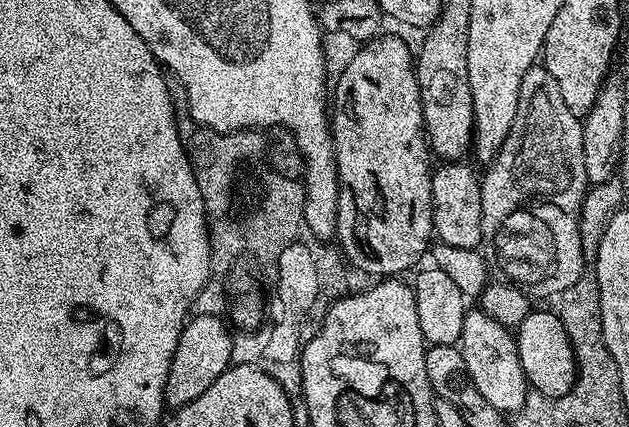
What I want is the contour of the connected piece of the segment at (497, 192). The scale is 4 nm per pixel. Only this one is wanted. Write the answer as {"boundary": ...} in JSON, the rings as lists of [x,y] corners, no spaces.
{"boundary":[[[541,64],[525,72],[517,100],[517,116],[513,116],[513,128],[505,136],[499,154],[486,167],[487,175],[481,178],[481,228],[483,229],[482,253],[490,269],[500,279],[518,286],[532,299],[558,296],[565,292],[585,272],[583,238],[579,234],[579,210],[583,195],[589,189],[585,176],[583,155],[583,124],[580,115],[569,112],[569,104],[561,97],[557,80]]]}

